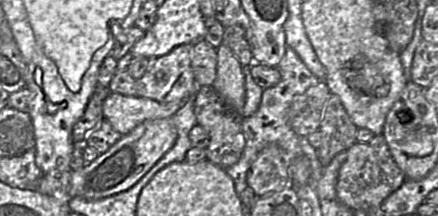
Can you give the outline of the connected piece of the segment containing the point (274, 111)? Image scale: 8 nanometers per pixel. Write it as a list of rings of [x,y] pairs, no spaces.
[[[286,46],[284,57],[277,66],[277,69],[281,75],[280,81],[275,86],[263,90],[257,111],[253,115],[242,118],[241,120],[245,137],[245,147],[241,158],[238,162],[225,169],[227,174],[233,179],[235,191],[239,196],[247,187],[247,173],[252,163],[258,153],[267,144],[277,143],[286,151],[291,163],[304,155],[300,142],[301,139],[289,125],[289,108],[298,96],[304,94],[308,88],[317,85],[320,80],[308,69],[299,55],[289,46]]]

